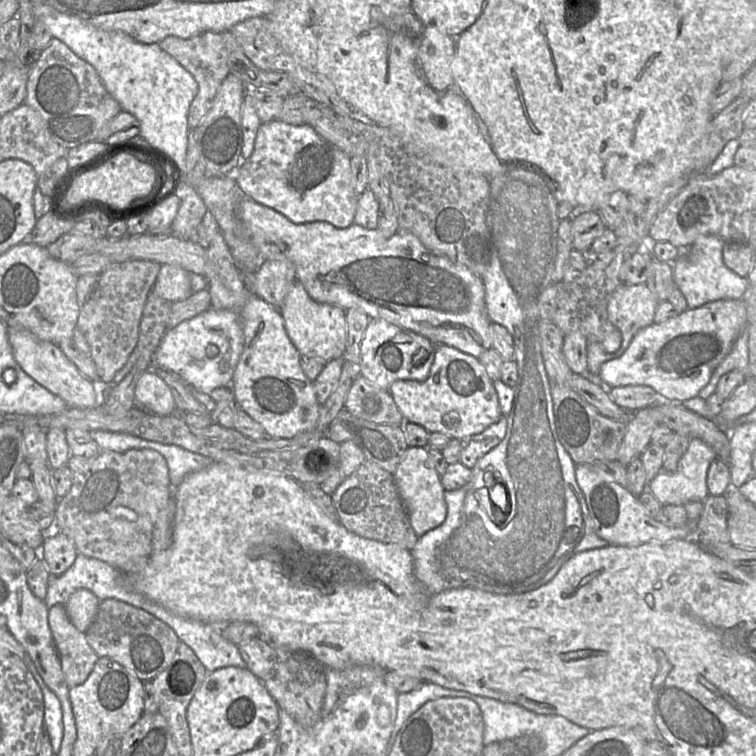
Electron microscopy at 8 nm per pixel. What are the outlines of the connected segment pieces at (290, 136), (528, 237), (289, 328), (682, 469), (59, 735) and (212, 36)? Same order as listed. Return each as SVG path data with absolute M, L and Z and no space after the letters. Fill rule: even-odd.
M280 119L262 123L253 152L248 159L242 160L234 172L234 179L243 196L274 209L293 223L322 221L337 228L347 228L354 223L358 198L352 187L350 157L306 123L292 125Z
M513 164L503 174L489 178L489 182L491 208L487 214L487 225L493 240L493 255L481 276L485 308L489 320L504 326L513 338L512 358L517 364L519 378L514 386L510 411L502 416L507 423L505 437L478 460L464 486L445 490L445 521L420 536L410 551L414 575L431 594L461 587L506 595L532 591L548 583L573 555L609 545L598 537L593 528L575 478L576 463L554 435L553 400L537 334L537 302L544 289L552 284L556 261L560 223L558 201L543 173L526 164ZM503 499L510 511L507 525L500 524L499 507L503 511Z
M296 281L279 311L290 340L302 356L315 357L325 362L342 359L347 345L345 309L315 301Z
M692 438L674 472L660 471L648 483L647 489L662 505L684 505L689 501L703 502L708 496L707 473L711 463L717 459L715 451L699 438Z
M32 674L37 681L44 701L44 734L47 734L54 754L59 751L63 739L61 703L57 696L45 685L38 674Z
M204 32L191 38L168 36L161 40L159 45L176 59L197 82L198 90L188 111L189 128L195 129L209 111L221 83L230 74L223 33Z

